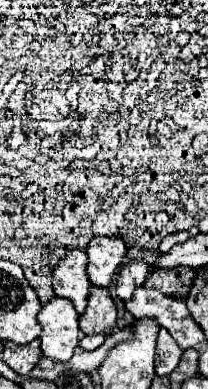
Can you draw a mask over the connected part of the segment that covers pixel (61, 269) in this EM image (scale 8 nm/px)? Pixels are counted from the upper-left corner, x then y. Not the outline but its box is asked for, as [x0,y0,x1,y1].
[52,250,92,314]

